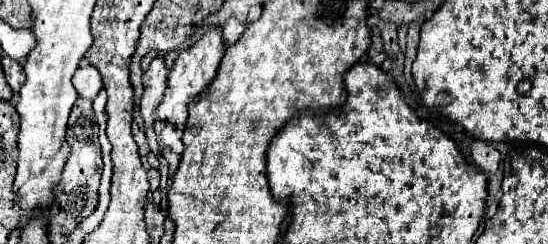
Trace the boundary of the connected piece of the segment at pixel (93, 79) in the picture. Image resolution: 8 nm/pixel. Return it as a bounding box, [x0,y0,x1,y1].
[73,65,103,99]

